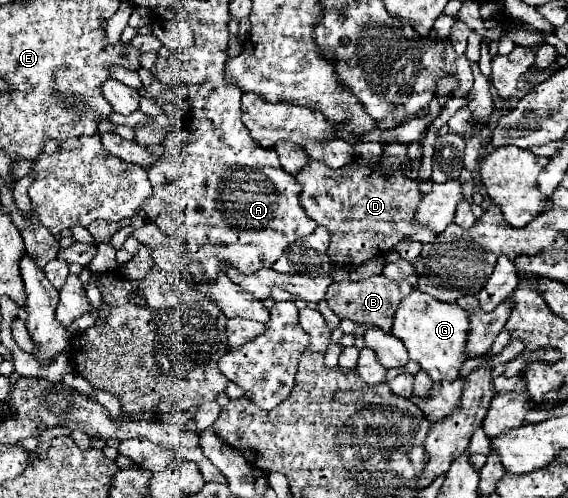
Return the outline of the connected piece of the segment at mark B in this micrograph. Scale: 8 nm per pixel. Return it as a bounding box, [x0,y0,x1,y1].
[326,275,412,331]

